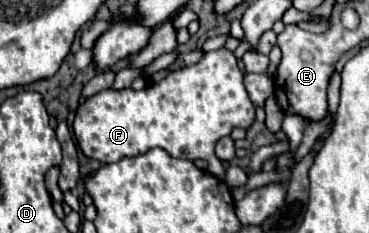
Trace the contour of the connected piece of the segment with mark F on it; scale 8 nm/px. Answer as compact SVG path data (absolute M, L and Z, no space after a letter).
M226 47L204 53L204 57L180 71L168 73L160 83L142 91L100 91L78 107L74 119L74 135L84 155L102 163L116 163L122 157L144 155L160 147L178 159L204 159L214 177L224 177L214 147L220 137L230 135L234 127L248 129L256 119L256 107L248 99L244 73L236 65L236 57Z

